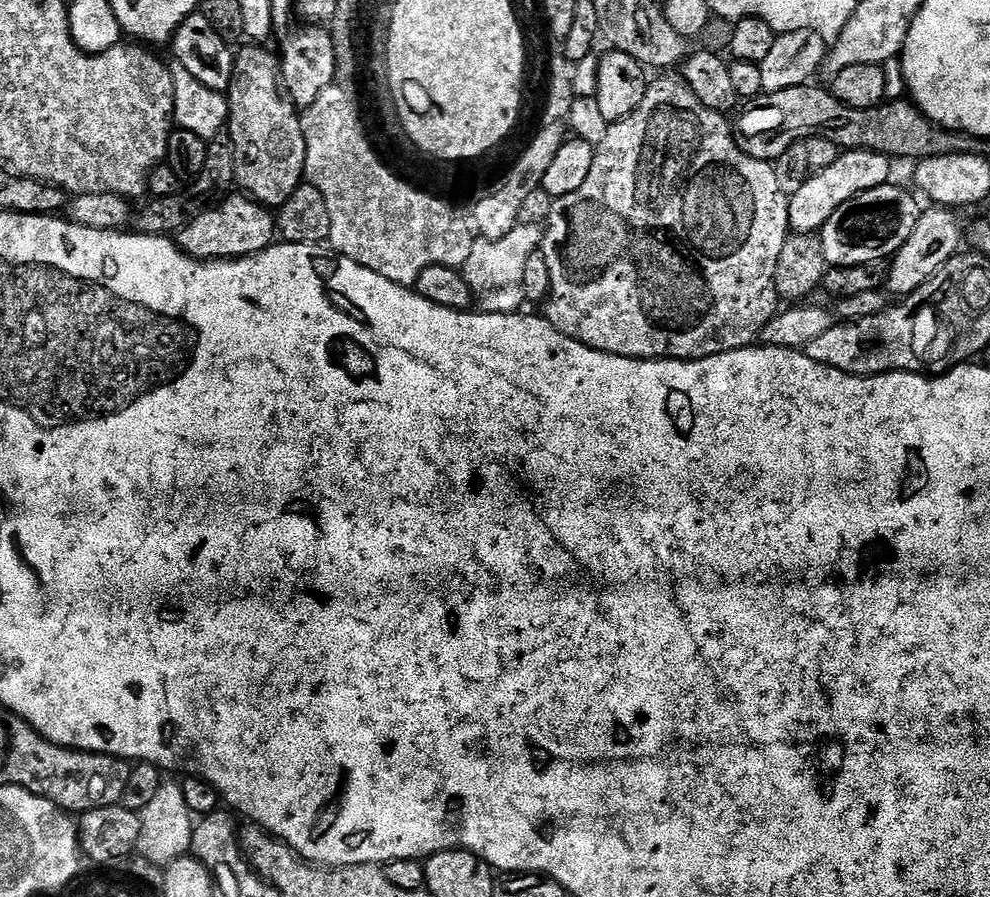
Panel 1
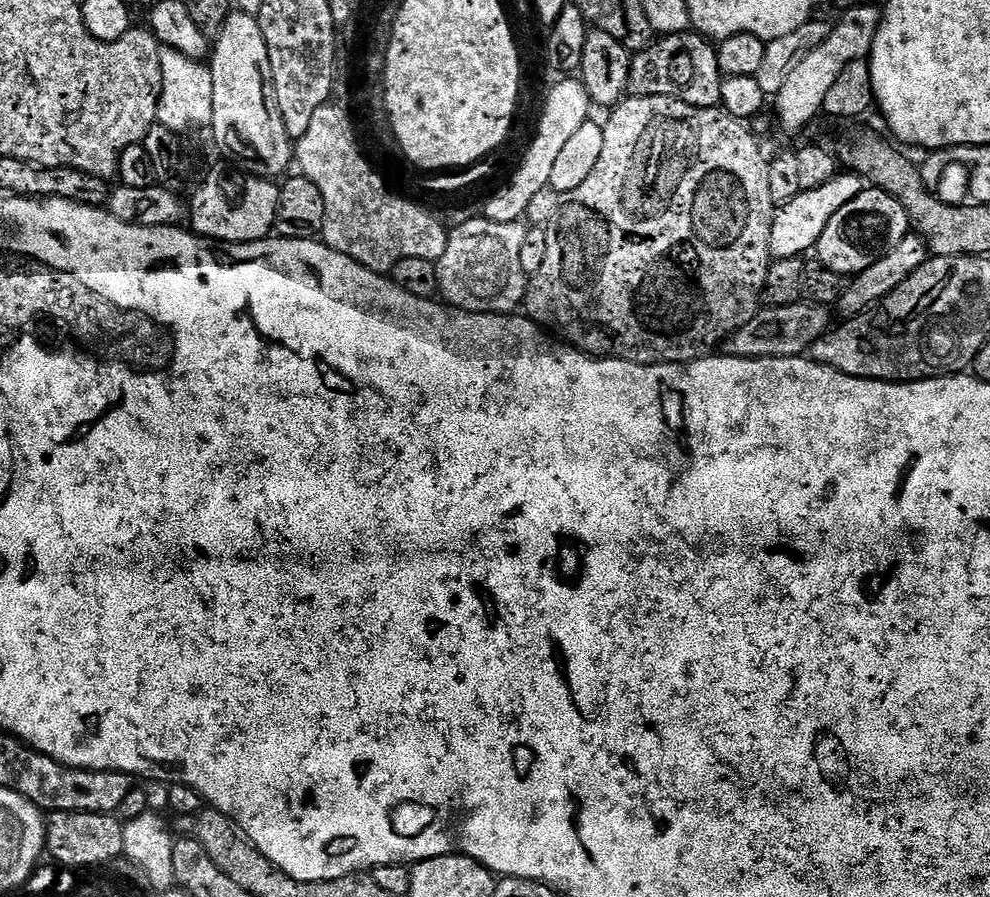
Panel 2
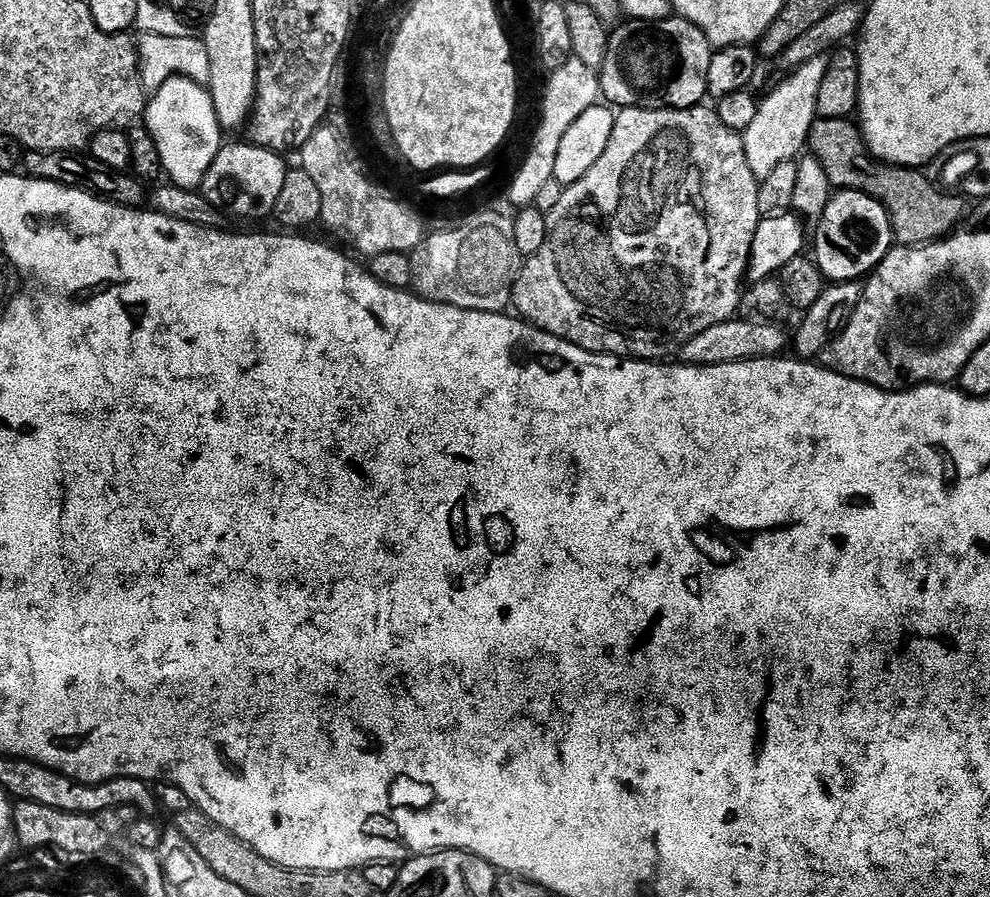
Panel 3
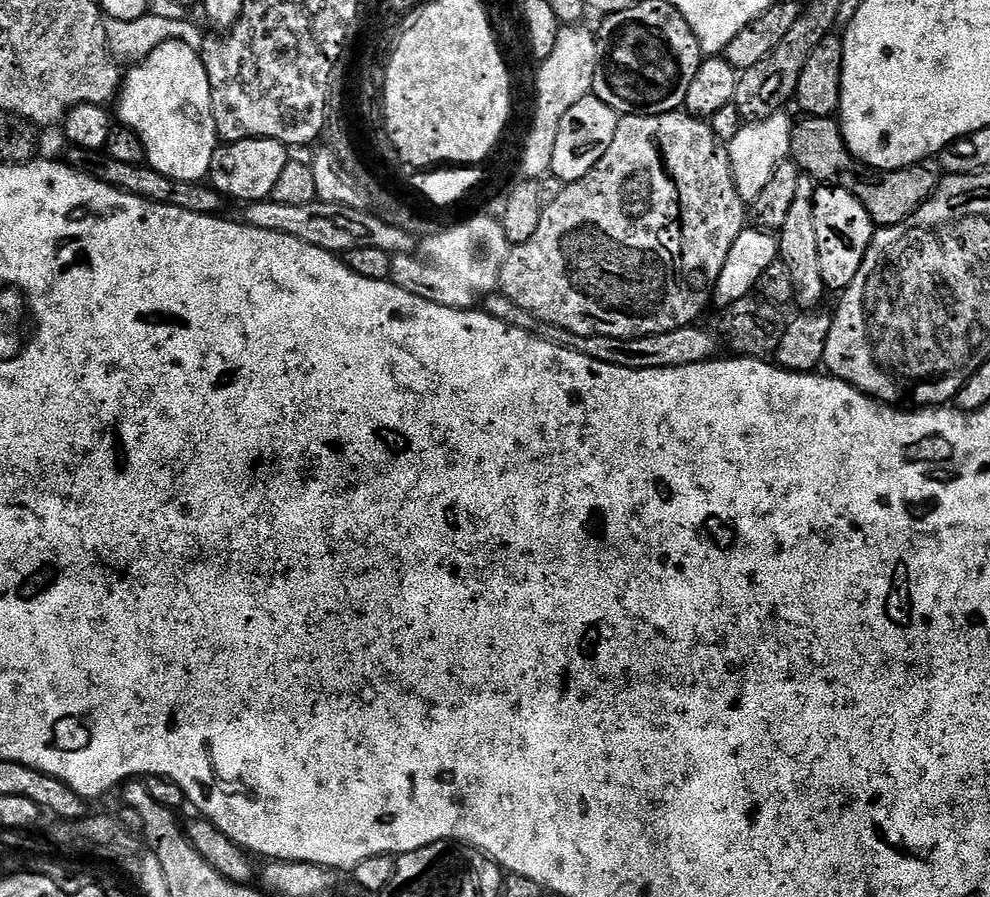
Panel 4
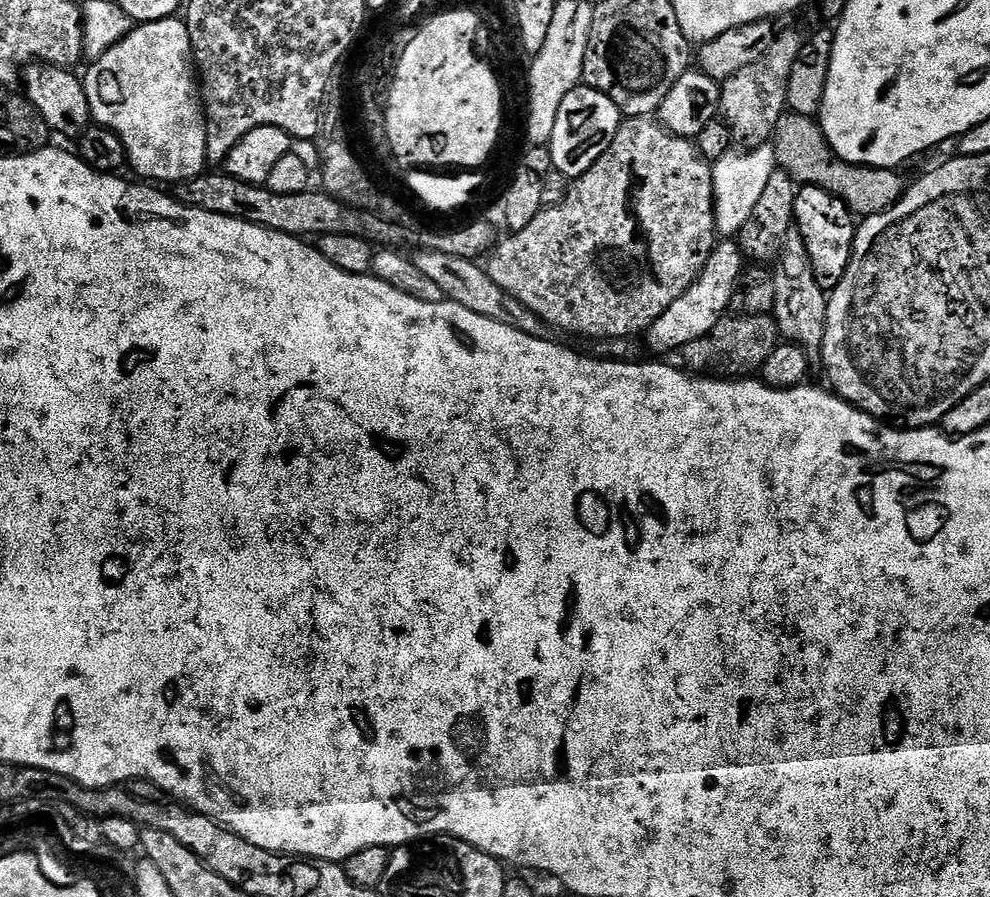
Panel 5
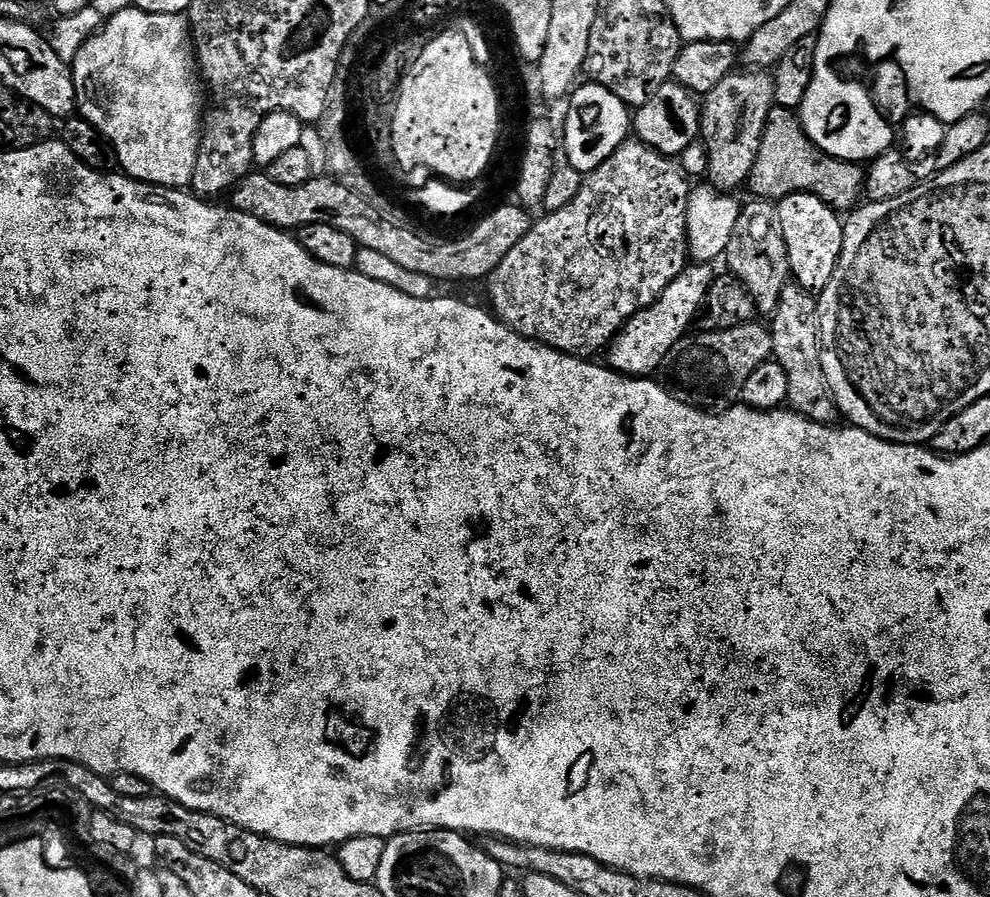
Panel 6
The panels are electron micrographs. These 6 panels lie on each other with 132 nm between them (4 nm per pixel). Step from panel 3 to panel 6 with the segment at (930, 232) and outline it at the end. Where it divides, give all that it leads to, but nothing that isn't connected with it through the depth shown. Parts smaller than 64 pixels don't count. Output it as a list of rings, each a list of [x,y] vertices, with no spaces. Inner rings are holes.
[[[774,106],[770,110],[770,118],[766,118],[762,146],[758,146],[758,162],[754,162],[746,188],[752,191],[753,197],[773,202],[799,192],[814,194],[837,213],[848,214],[865,195],[866,172],[859,163],[826,154],[808,137],[803,122],[793,109]]]

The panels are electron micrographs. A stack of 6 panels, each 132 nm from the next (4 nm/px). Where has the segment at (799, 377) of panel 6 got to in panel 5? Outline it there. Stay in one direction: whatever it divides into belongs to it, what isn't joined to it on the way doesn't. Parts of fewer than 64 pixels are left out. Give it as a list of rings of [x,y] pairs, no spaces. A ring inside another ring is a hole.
[[[794,226],[788,229],[782,242],[772,277],[774,278],[774,310],[771,315],[775,319],[777,333],[787,343],[796,344],[809,354],[819,353],[824,347],[826,334],[824,323],[828,313],[829,293],[822,286],[818,286],[818,278],[814,278],[812,264],[808,261],[806,244],[802,242],[802,234]]]

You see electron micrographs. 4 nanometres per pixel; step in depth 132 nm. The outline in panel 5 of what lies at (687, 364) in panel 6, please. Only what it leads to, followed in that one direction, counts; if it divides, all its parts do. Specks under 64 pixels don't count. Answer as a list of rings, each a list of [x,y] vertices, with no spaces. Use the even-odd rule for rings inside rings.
[[[728,314],[718,321],[710,334],[702,334],[702,338],[694,338],[694,342],[686,345],[682,356],[693,373],[709,378],[748,378],[759,373],[777,343],[776,322],[771,315]]]

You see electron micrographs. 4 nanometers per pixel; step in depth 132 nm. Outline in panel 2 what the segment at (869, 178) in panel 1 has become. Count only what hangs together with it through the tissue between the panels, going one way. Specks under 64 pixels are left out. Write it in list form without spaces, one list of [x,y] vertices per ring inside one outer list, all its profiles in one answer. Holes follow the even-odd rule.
[[[847,170],[841,171],[826,186],[818,186],[818,190],[800,192],[794,202],[779,205],[770,226],[770,250],[773,260],[785,260],[795,256],[803,257],[804,252],[811,253],[816,243],[822,238],[822,230],[826,230],[826,222],[846,206],[846,202],[854,202],[858,194],[865,190],[866,182],[861,176]]]

